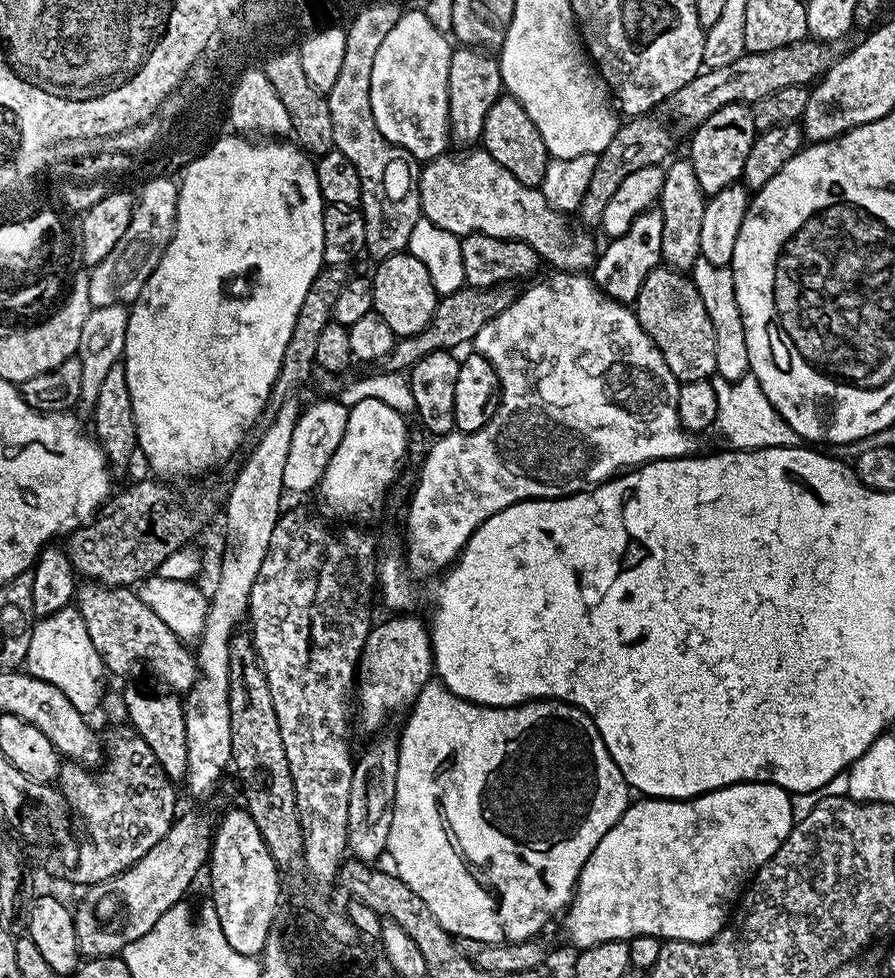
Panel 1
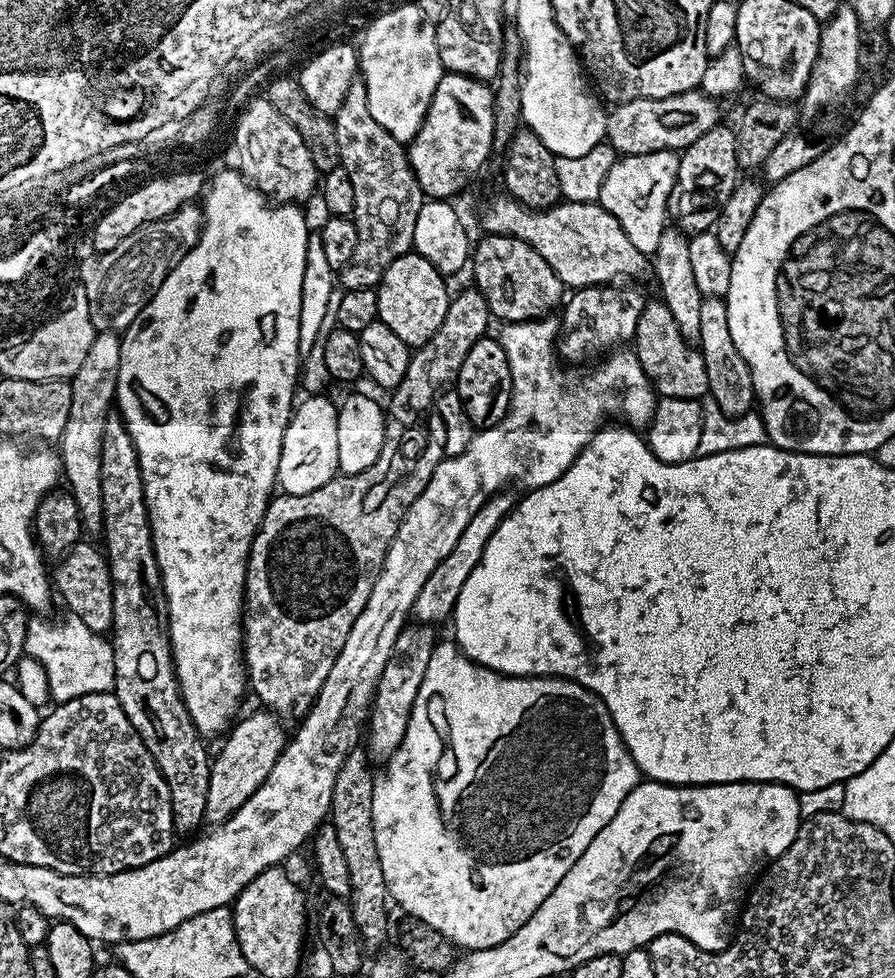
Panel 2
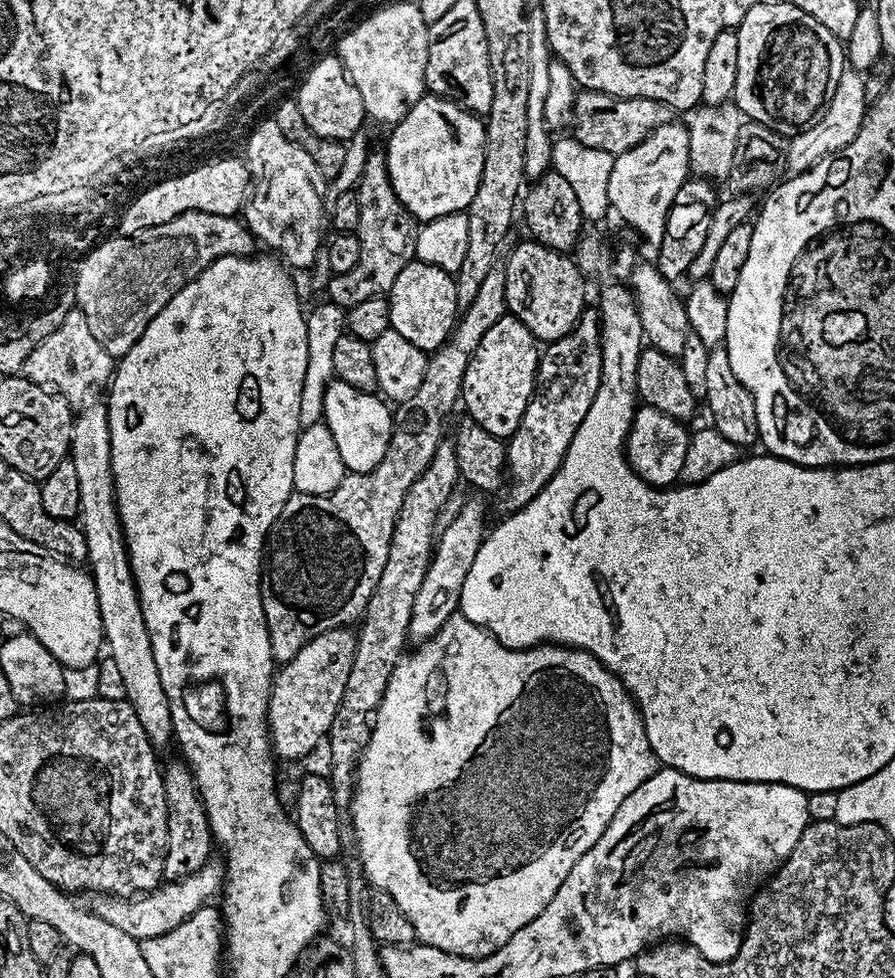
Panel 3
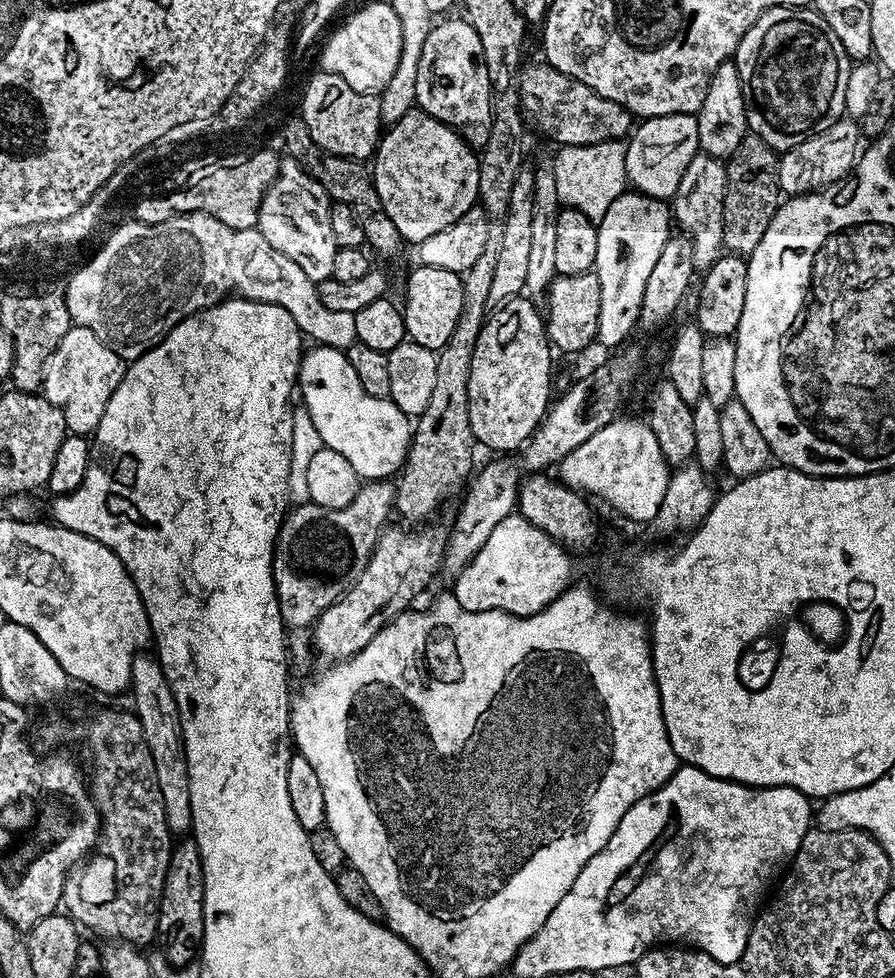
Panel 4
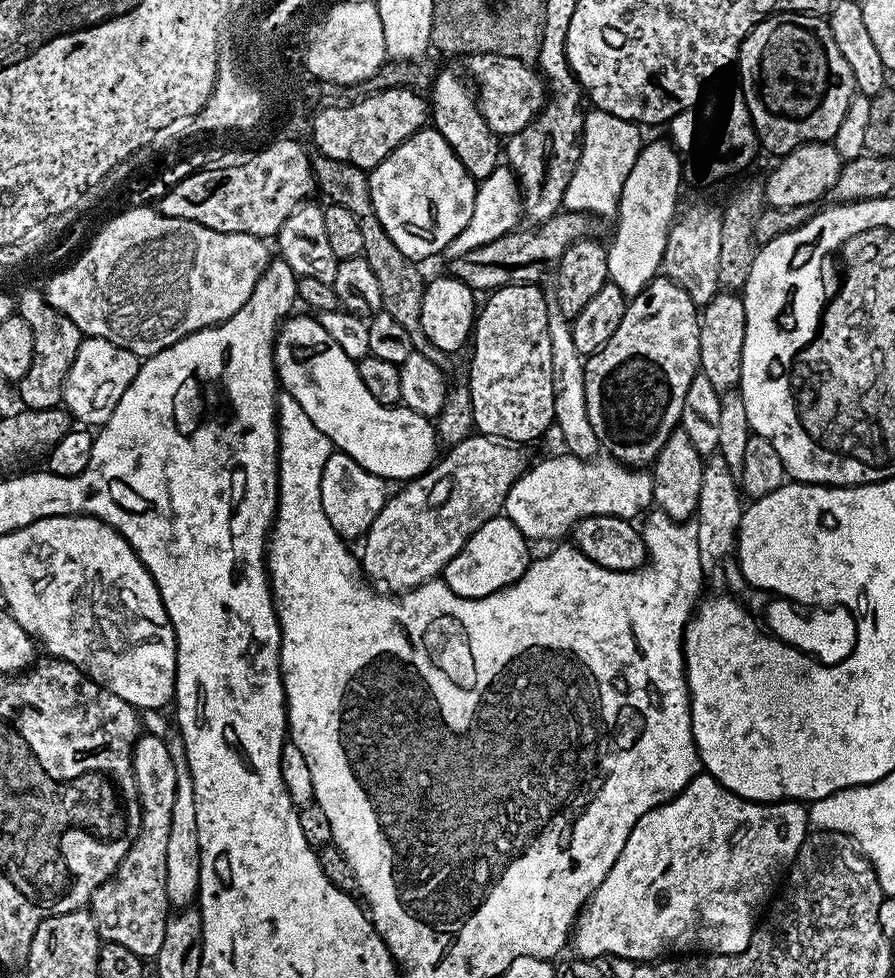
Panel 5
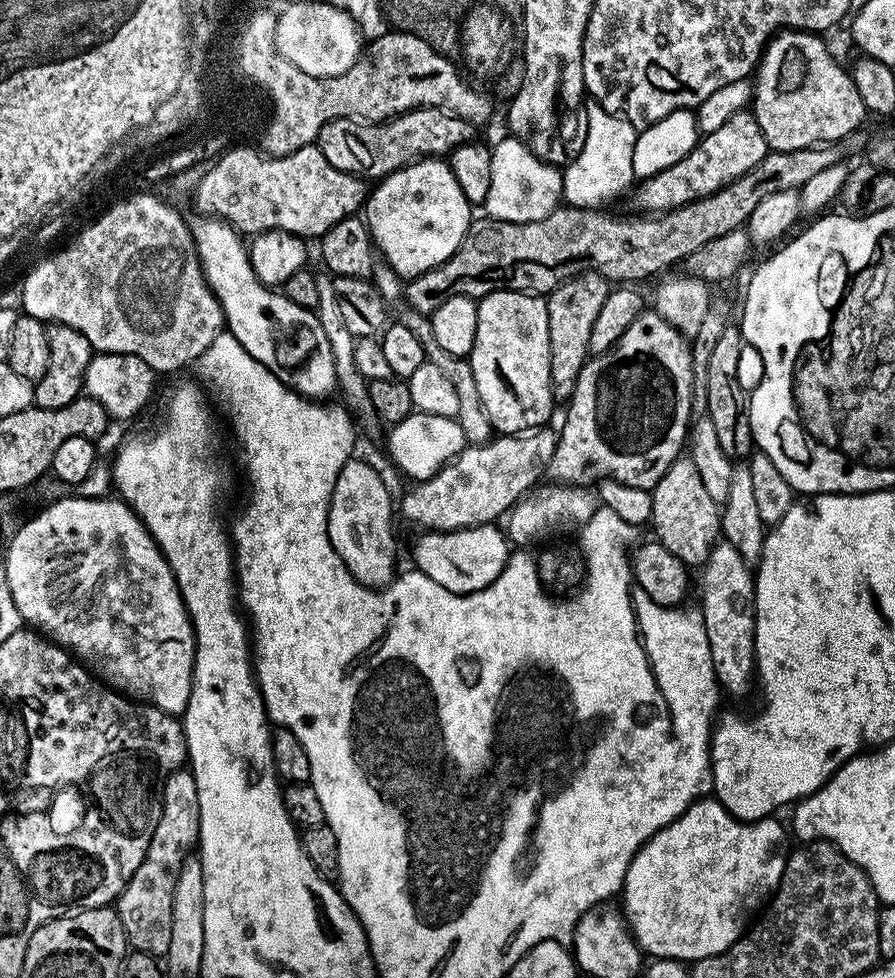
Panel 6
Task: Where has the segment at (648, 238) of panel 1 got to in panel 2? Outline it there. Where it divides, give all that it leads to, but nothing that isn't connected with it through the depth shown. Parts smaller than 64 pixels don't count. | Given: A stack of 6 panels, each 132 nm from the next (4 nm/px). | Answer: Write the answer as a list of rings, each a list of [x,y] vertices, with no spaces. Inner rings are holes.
[[[611,283],[591,285],[575,289],[563,301],[556,338],[556,350],[561,361],[580,360],[591,352],[604,354],[623,345],[620,344],[623,340],[631,341],[635,337],[646,297],[638,289],[630,287],[634,286],[613,286]]]

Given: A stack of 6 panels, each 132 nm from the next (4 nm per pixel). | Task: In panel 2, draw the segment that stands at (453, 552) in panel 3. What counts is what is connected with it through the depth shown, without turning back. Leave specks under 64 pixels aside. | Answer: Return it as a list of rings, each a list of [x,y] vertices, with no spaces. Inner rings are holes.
[[[412,622],[405,626],[394,642],[392,656],[382,669],[378,678],[376,692],[373,694],[371,711],[367,716],[366,751],[373,761],[386,762],[396,753],[404,741],[404,735],[418,698],[418,690],[426,678],[426,666],[430,666],[430,654],[435,650],[437,629],[427,624]]]

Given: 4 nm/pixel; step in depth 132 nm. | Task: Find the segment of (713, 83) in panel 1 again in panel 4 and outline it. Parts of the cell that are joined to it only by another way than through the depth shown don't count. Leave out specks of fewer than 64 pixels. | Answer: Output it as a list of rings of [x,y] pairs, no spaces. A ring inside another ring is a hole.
[[[546,62],[532,64],[521,71],[520,81],[520,107],[527,119],[536,123],[540,132],[545,132],[552,140],[557,140],[557,145],[565,144],[597,144],[603,140],[624,140],[633,131],[634,117],[627,112],[618,102],[610,102],[610,98],[602,98],[590,86],[554,70]]]

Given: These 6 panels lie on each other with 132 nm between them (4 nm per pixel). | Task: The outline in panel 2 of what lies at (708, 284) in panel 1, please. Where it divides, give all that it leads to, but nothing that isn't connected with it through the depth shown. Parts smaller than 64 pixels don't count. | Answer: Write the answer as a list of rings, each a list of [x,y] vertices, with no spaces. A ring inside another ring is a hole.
[[[710,296],[704,299],[698,330],[698,347],[706,362],[708,395],[714,398],[714,402],[718,402],[718,406],[727,416],[744,416],[753,411],[757,403],[754,378],[750,374],[750,366],[746,366],[746,358],[738,354],[738,346],[734,346],[734,338],[730,338],[728,306],[721,297]]]

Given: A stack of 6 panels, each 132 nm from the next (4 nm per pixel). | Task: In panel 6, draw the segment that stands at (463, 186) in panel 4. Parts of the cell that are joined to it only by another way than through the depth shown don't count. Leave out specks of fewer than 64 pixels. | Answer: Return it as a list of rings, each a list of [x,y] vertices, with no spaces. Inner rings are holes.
[[[425,158],[416,160],[406,167],[383,177],[376,189],[366,196],[366,223],[372,234],[373,245],[379,255],[402,278],[420,276],[437,268],[460,248],[462,238],[468,232],[468,226],[474,219],[473,205],[468,203],[466,194],[458,187],[458,178],[454,178],[452,168],[444,158]]]

